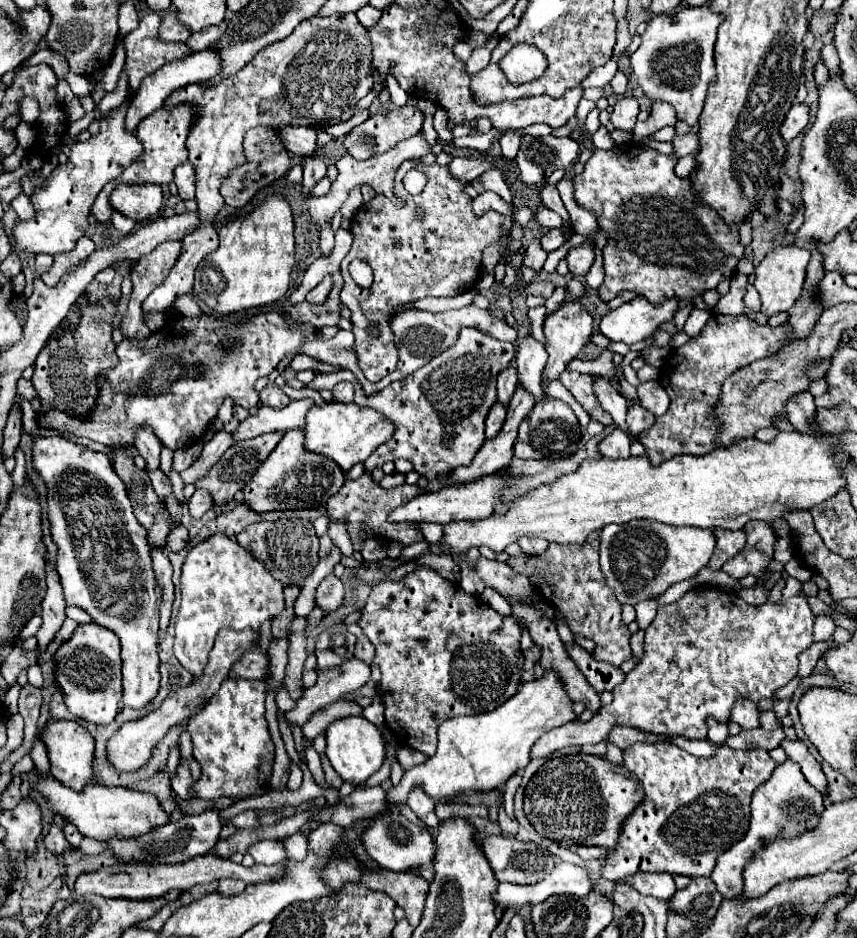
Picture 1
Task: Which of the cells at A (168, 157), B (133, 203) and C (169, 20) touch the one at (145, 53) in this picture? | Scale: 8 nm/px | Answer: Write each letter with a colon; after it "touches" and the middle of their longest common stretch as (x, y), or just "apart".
A: apart
B: apart
C: touches (165, 39)

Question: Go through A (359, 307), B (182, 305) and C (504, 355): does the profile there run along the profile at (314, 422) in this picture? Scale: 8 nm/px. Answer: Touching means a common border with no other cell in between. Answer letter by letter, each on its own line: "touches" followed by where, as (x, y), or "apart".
A: apart
B: apart
C: touches (385, 420)

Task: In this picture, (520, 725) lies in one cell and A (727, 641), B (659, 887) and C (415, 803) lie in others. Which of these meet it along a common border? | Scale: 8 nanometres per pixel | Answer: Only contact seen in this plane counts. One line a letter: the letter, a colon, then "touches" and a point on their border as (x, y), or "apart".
A: touches (548, 732)
B: apart
C: touches (424, 791)

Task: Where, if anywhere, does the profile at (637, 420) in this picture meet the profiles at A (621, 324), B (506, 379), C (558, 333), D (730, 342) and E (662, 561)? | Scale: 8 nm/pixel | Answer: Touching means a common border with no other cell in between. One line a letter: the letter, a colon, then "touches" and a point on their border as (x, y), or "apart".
A: apart
B: apart
C: apart
D: touches (647, 429)
E: apart

